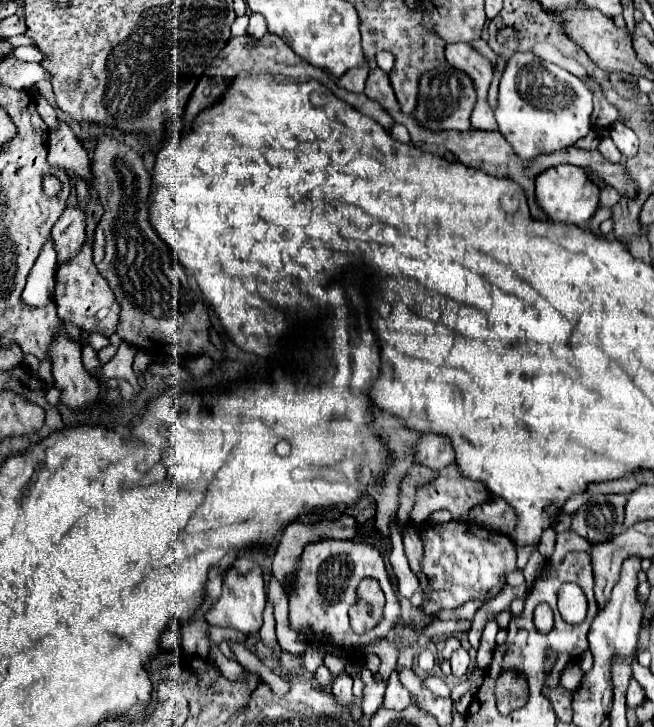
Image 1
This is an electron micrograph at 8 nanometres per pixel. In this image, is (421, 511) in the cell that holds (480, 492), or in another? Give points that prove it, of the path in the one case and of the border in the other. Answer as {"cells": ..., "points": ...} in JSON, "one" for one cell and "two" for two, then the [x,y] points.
{"cells":"one","points":[[456,509],[435,501]]}

